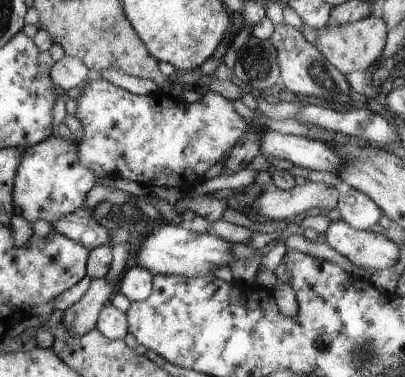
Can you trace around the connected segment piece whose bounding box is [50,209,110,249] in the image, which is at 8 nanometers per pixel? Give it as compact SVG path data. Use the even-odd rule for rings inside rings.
M81 209L50 223L53 225L54 232L67 236L70 240L78 241L78 244L83 244L89 249L110 242L110 230L100 226L90 216L86 216L84 210Z

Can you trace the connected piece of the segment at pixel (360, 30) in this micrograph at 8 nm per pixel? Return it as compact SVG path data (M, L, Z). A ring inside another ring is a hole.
M378 13L370 14L366 18L348 24L325 24L318 29L318 39L316 46L318 50L328 59L334 68L342 74L350 72L365 71L368 66L373 66L382 54L386 42L386 32L388 27L386 21L382 20Z

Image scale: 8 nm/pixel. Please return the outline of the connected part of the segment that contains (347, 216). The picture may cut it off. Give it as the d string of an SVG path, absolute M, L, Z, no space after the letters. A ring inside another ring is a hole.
M346 184L339 188L337 207L341 219L345 220L346 224L363 231L374 228L384 214L372 198Z

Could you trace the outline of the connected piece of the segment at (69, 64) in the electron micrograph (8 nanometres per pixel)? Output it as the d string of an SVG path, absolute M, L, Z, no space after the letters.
M66 55L59 61L56 61L50 70L48 70L50 78L54 84L63 92L70 88L84 89L88 86L89 67L85 61Z

